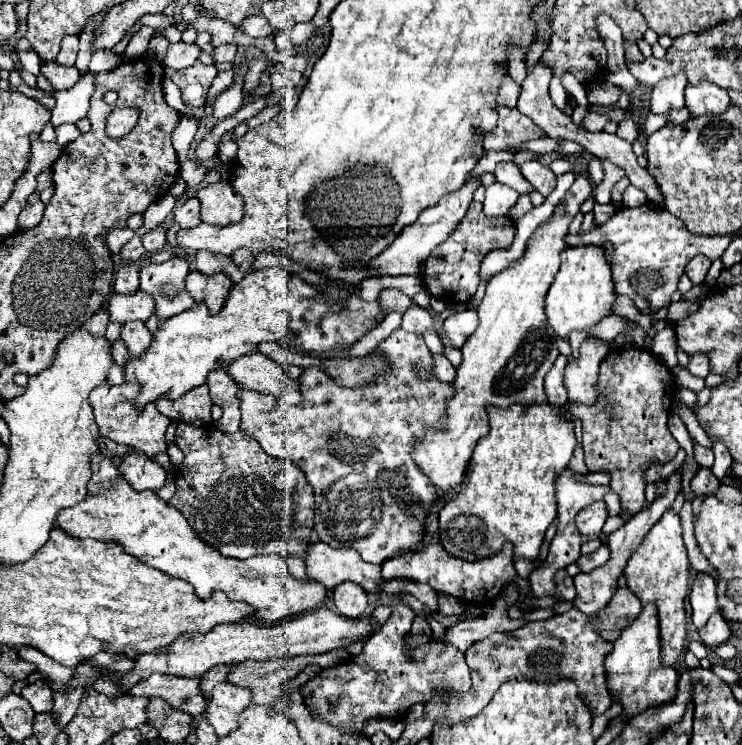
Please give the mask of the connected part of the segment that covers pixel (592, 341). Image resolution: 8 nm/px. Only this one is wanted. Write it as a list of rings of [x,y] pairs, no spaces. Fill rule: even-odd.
[[[588,338],[580,346],[580,356],[566,366],[564,384],[568,388],[568,404],[594,404],[598,390],[598,368],[608,354],[608,346],[600,338]]]

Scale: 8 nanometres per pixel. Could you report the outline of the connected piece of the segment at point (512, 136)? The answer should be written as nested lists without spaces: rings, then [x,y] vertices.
[[[501,107],[496,128],[484,134],[484,150],[508,150],[534,138],[544,138],[544,132],[540,132],[540,128],[530,118],[521,114],[517,108]]]

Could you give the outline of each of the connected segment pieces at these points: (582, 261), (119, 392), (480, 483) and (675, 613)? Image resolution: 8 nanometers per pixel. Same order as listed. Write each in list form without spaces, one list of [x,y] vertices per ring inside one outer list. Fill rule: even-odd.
[[[574,246],[562,252],[562,266],[546,296],[548,324],[558,336],[568,340],[572,330],[584,330],[596,326],[604,316],[612,314],[614,284],[612,270],[602,248],[596,246]]]
[[[100,384],[90,392],[90,404],[94,408],[94,422],[102,434],[102,438],[110,438],[118,444],[132,446],[136,450],[142,450],[148,458],[154,458],[158,452],[166,450],[166,438],[164,432],[170,424],[170,418],[160,414],[154,404],[146,404],[146,408],[138,414],[134,410],[134,404],[130,402],[132,396],[136,396],[140,386],[136,384],[120,384],[120,386],[110,386],[110,384]]]
[[[544,402],[534,404],[532,408],[514,404],[506,410],[488,406],[488,424],[488,436],[478,440],[470,458],[464,488],[458,488],[458,492],[440,508],[440,544],[456,558],[476,560],[500,552],[504,542],[514,542],[516,558],[534,560],[544,542],[546,528],[556,518],[556,476],[566,468],[576,448],[574,422],[568,418],[562,422],[558,408]]]
[[[672,510],[654,524],[654,528],[644,536],[642,544],[632,552],[624,574],[628,588],[640,598],[644,604],[656,604],[658,608],[658,622],[660,622],[660,644],[662,644],[662,664],[676,664],[680,654],[686,648],[686,610],[684,598],[688,592],[688,578],[690,578],[690,562],[686,556],[686,548],[682,542],[682,524],[680,516]]]

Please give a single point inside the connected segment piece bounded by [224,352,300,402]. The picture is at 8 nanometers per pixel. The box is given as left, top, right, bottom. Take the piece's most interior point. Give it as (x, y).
(257, 372)

